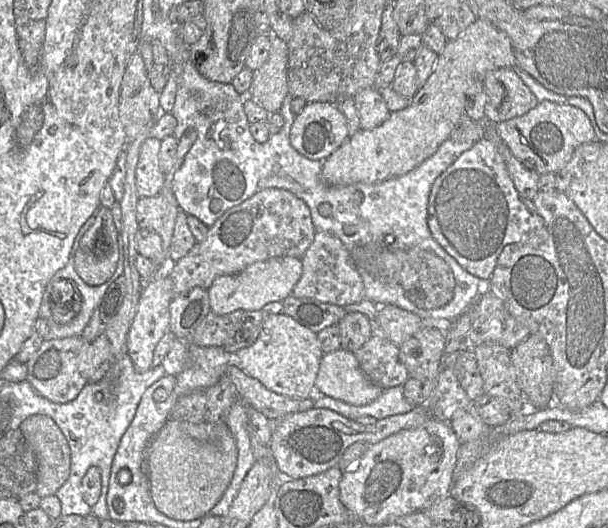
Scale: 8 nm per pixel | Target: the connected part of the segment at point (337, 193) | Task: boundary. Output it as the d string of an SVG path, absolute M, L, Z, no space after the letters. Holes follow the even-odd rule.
M192 68L182 70L181 76L182 79L177 88L175 102L170 111L177 120L177 125L172 135L179 140L187 129L193 128L197 131L197 138L186 154L182 166L174 173L172 179L172 191L180 211L197 217L210 228L228 209L241 204L263 189L278 188L287 190L303 200L309 207L315 231L331 232L341 240L350 254L355 246L363 245L386 246L388 250L397 251L408 251L411 249L429 250L443 259L453 272L455 289L452 300L438 309L426 310L417 307L411 302L404 294L401 286L382 282L365 269L358 268L365 288L365 297L376 306L393 305L424 319L433 318L455 321L472 305L481 293L485 292L489 279L478 278L462 268L435 241L427 224L428 200L434 181L463 152L469 150L474 145L474 142L460 142L448 139L439 146L438 150L431 157L423 161L412 171L396 178L375 184L357 183L347 186L331 186L322 179L322 161L310 160L292 147L290 143L292 126L287 126L284 122L280 132L271 135L266 142L259 143L250 133L250 123L243 109L243 100L246 96L238 94L231 83L211 81L202 76L197 69ZM356 191L360 191L363 194L363 200L358 206L355 206L352 201L353 194Z

